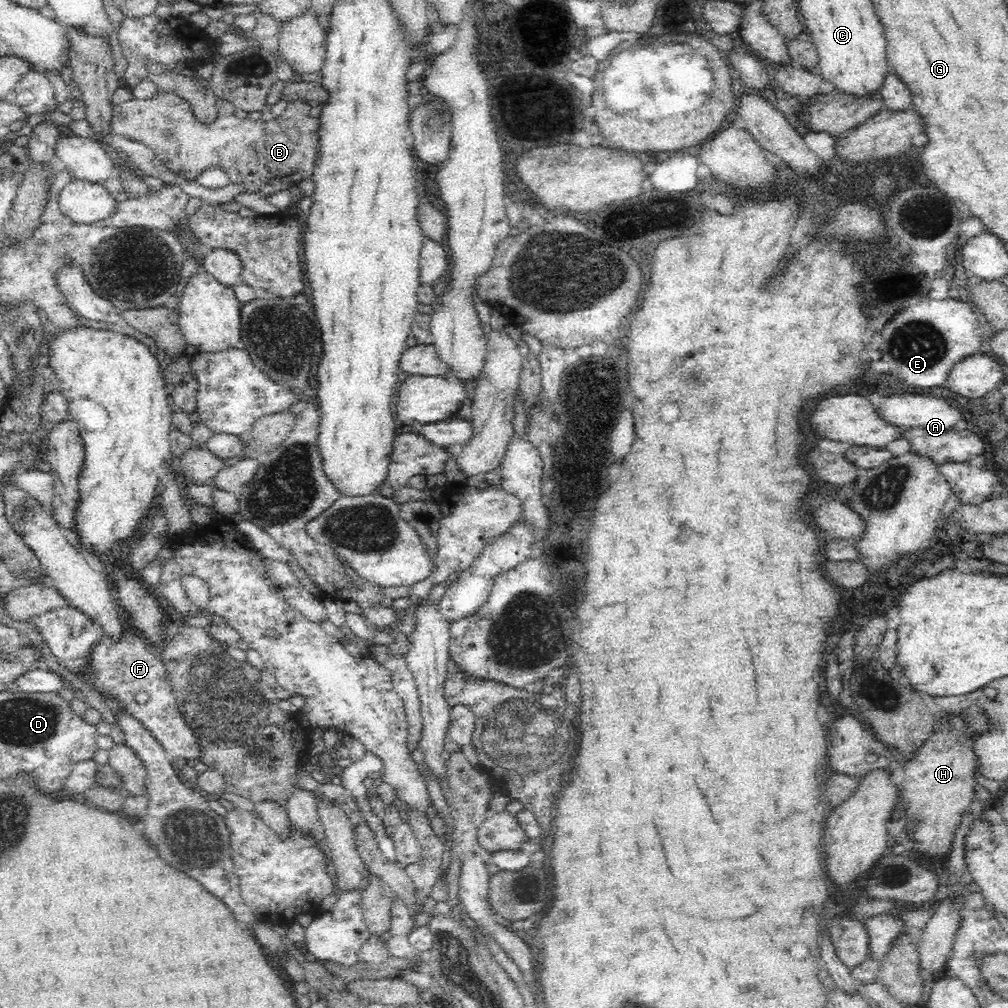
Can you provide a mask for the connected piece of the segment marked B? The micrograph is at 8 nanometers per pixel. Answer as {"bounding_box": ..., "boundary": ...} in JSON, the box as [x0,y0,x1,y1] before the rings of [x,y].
{"bounding_box":[109,88,322,199],"boundary":[[[158,88],[158,92],[152,98],[133,97],[132,100],[113,105],[109,127],[114,134],[122,135],[134,142],[142,142],[152,148],[170,172],[186,180],[195,180],[200,173],[205,173],[209,166],[220,165],[228,173],[232,184],[243,186],[243,192],[254,193],[266,199],[270,194],[290,190],[292,186],[298,186],[300,182],[314,178],[314,168],[321,153],[319,134],[322,120],[316,104],[305,99],[290,101],[286,105],[286,110],[274,120],[264,120],[264,117],[258,120],[239,118],[234,114],[236,112],[234,103],[220,97],[215,100],[215,107],[217,108],[215,120],[200,122],[192,105],[182,98],[182,95]]]}

